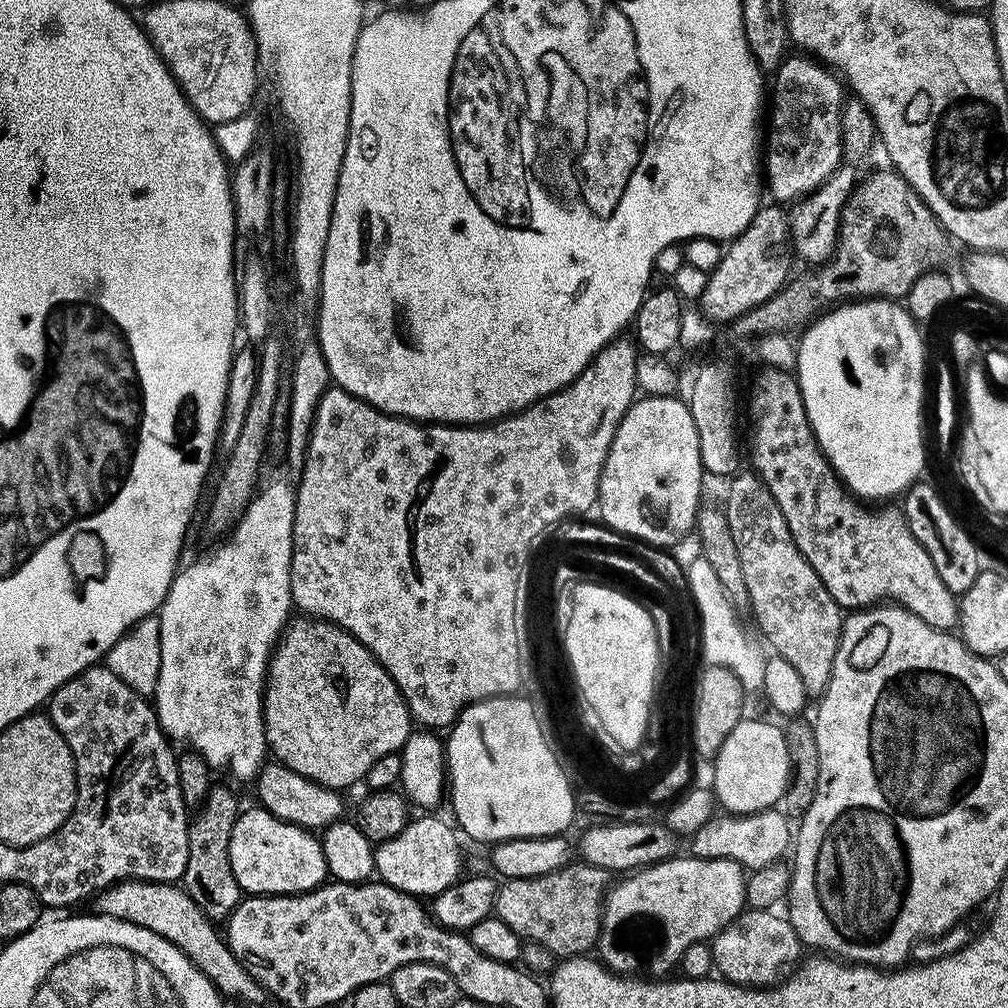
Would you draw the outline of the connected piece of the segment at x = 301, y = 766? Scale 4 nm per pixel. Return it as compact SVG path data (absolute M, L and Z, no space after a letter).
M293 619L285 627L268 661L268 683L264 685L268 746L271 755L290 770L327 788L345 790L351 784L360 784L374 762L399 753L414 731L414 721L394 678L390 678L362 642L327 620L299 619Z

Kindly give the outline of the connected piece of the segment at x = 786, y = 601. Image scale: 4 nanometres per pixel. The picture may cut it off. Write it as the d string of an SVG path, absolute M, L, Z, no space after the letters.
M751 470L742 472L731 477L730 483L732 485L728 488L728 501L723 502L722 508L729 520L730 534L733 535L734 544L738 548L738 557L742 564L742 575L746 580L746 590L749 591L750 611L752 610L753 614L756 615L756 624L760 627L761 634L772 643L772 648L776 651L773 653L779 659L790 662L790 666L794 666L794 670L798 670L798 674L802 677L802 686L806 686L806 690L810 694L823 693L825 686L830 682L830 670L834 666L834 654L840 645L840 631L844 625L842 609L839 604L834 602L834 598L830 598L830 590L826 590L826 586L822 586L822 578L818 578L814 566L810 566L810 562L806 562L806 558L798 550L798 546L790 534L790 526L786 526L786 518L782 518L782 510L778 510L778 502L774 502L774 494L770 494L770 490L760 481L755 472Z

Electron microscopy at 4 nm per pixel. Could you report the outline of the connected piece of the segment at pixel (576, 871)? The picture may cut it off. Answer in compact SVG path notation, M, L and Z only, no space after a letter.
M583 862L569 863L538 878L504 880L496 890L494 915L524 940L542 942L557 958L585 955L599 943L604 897L611 880L611 873Z

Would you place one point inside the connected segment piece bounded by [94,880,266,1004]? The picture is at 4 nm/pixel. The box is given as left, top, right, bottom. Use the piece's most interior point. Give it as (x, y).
(171, 912)

